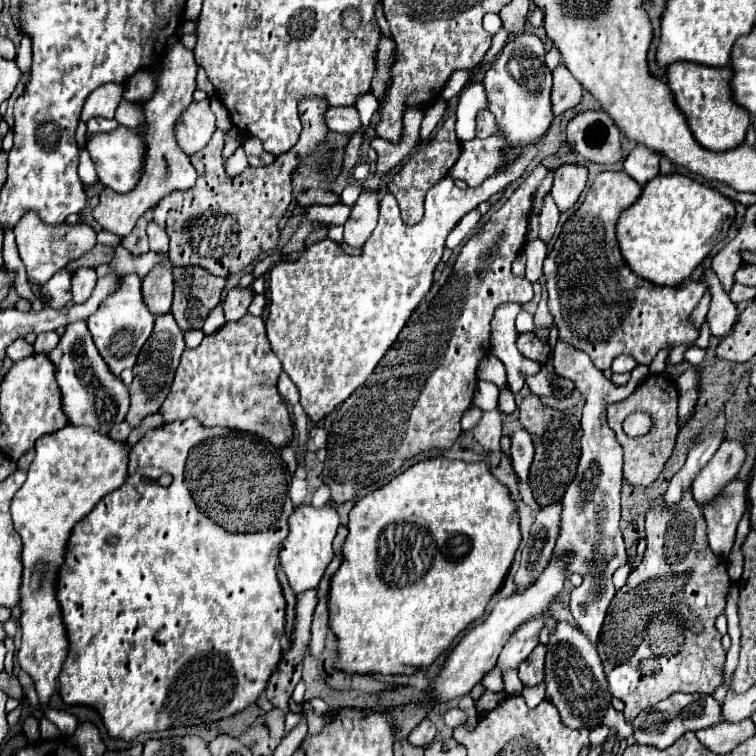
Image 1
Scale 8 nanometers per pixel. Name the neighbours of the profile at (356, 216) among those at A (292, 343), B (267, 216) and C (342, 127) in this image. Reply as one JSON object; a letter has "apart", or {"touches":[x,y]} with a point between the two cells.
{"A":{"touches":[375,224]},"B":"apart","C":"apart"}

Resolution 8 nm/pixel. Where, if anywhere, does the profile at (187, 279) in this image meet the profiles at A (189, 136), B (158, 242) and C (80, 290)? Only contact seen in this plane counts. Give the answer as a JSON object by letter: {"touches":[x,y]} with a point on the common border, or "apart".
{"A":"apart","B":"apart","C":"apart"}

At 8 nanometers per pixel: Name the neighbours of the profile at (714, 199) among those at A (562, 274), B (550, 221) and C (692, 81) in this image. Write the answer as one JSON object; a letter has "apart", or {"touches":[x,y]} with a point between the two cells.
{"A":{"touches":[625,258]},"B":"apart","C":"apart"}

